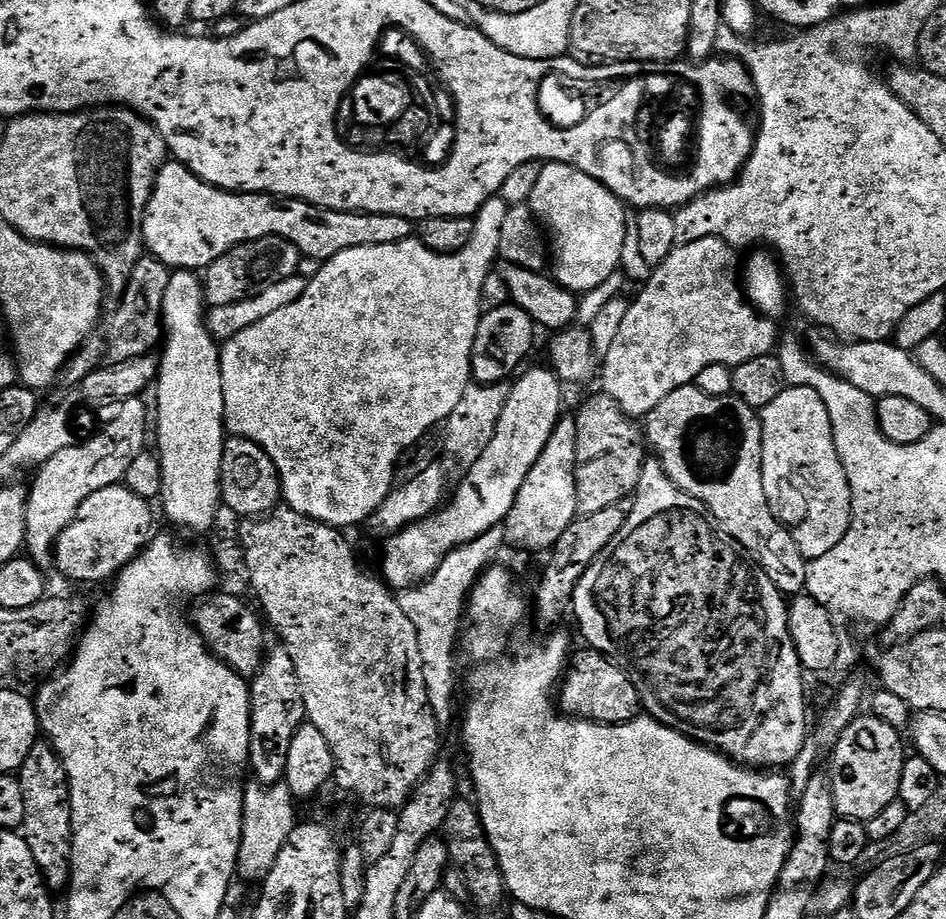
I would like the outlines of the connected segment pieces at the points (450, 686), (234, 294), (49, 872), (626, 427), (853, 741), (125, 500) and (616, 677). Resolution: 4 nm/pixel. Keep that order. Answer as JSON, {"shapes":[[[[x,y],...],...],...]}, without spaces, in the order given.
{"shapes":[[[[503,527],[492,528],[476,540],[455,548],[434,569],[431,576],[399,593],[402,611],[406,613],[406,618],[410,618],[410,623],[418,634],[418,650],[422,653],[422,675],[426,678],[428,704],[434,710],[434,718],[442,726],[448,726],[452,720],[452,703],[456,700],[456,648],[458,652],[468,598],[472,595],[472,587],[480,575],[488,571],[495,561],[492,559],[495,558],[496,551],[504,543]]],[[[279,238],[247,240],[244,244],[234,246],[229,252],[222,254],[222,258],[218,258],[209,266],[202,280],[207,307],[213,309],[242,302],[266,290],[266,286],[282,282],[282,278],[286,278],[295,269],[292,267],[295,266],[296,260],[298,261],[295,251],[280,252],[283,248],[286,248],[285,241]]],[[[46,740],[36,742],[19,773],[25,800],[25,817],[20,829],[51,893],[65,891],[71,883],[73,860],[73,816],[69,780],[64,763]]],[[[592,396],[574,412],[577,422],[577,517],[598,514],[606,506],[631,497],[646,475],[646,436],[633,417],[627,416],[614,398]]],[[[860,714],[856,720],[850,722],[850,726],[847,726],[846,730],[842,731],[836,744],[833,744],[830,749],[832,761],[829,762],[828,769],[826,769],[828,786],[834,794],[837,817],[866,822],[899,797],[902,766],[906,759],[906,751],[904,752],[904,744],[900,738],[902,738],[901,733],[894,726],[888,725],[882,718],[873,714]]],[[[123,483],[106,486],[104,489],[92,493],[84,502],[82,502],[78,514],[62,530],[62,534],[56,540],[54,549],[54,564],[58,569],[61,568],[72,580],[85,580],[92,584],[95,580],[111,581],[119,573],[120,569],[137,555],[148,543],[153,535],[152,529],[152,507],[149,501],[138,498]]],[[[595,650],[577,651],[571,657],[570,667],[562,677],[562,683],[558,688],[558,704],[567,715],[582,720],[590,720],[598,724],[627,724],[629,720],[637,719],[641,715],[642,705],[640,692],[634,686],[632,676],[619,664],[608,659]]]]}

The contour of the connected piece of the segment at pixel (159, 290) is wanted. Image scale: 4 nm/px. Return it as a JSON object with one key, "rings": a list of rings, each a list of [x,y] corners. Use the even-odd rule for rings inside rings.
{"rings":[[[151,254],[145,255],[134,266],[134,274],[130,274],[130,282],[124,295],[119,297],[117,304],[120,305],[117,306],[116,313],[112,316],[112,325],[108,328],[106,356],[113,365],[149,355],[152,347],[161,343],[164,330],[164,299],[171,277],[172,272],[168,265]]]}

